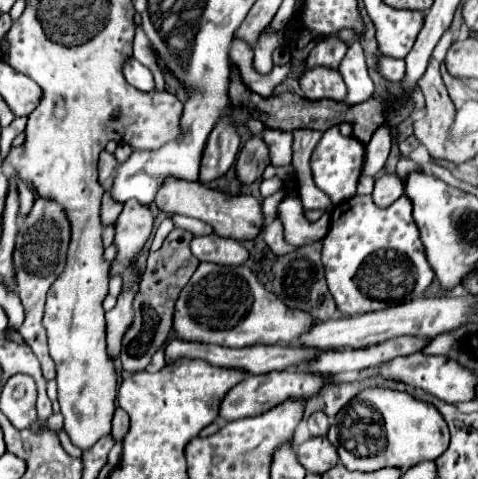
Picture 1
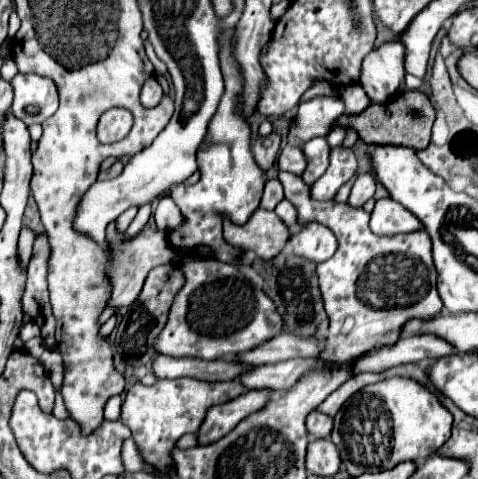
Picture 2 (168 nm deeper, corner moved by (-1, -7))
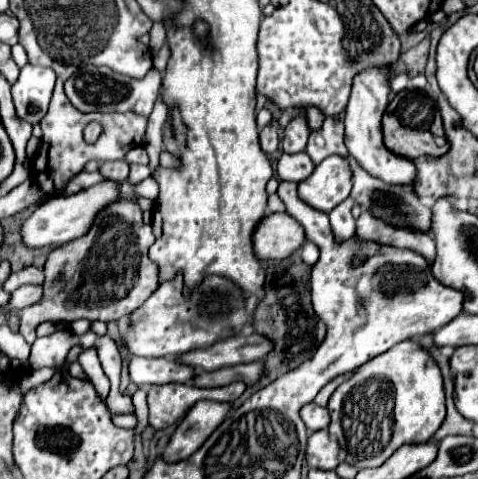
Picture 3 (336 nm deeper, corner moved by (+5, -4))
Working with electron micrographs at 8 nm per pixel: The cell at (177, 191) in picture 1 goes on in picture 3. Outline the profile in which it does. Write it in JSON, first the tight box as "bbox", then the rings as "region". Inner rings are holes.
{"bbox":[254,212,304,260],"region":[[[286,212],[268,214],[254,232],[254,250],[260,260],[288,258],[304,242],[304,228]]]}

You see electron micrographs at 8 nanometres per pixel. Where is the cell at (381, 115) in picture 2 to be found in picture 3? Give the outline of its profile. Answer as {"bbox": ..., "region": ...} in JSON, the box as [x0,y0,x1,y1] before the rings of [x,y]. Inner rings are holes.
{"bbox":[382,90,450,160],"region":[[[402,90],[394,96],[394,100],[388,104],[384,118],[382,118],[382,132],[384,132],[384,144],[390,152],[404,156],[408,160],[414,160],[418,156],[444,156],[450,146],[444,134],[442,116],[436,106],[436,102],[422,90]]]}

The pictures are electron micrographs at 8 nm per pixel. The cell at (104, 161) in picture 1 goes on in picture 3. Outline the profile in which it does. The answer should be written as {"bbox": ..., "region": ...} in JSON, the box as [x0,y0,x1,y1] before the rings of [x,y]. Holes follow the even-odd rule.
{"bbox":[100,160,128,180],"region":[[[120,160],[120,162],[102,162],[100,164],[100,174],[110,178],[110,180],[124,180],[124,178],[128,178],[128,164],[124,160]]]}

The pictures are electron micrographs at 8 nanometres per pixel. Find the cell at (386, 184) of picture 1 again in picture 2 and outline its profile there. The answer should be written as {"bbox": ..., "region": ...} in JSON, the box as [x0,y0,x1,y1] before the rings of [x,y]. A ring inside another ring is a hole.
{"bbox":[370,197,422,235],"region":[[[384,197],[384,199],[378,199],[374,205],[374,211],[370,217],[370,229],[376,235],[396,235],[396,233],[408,233],[408,231],[422,229],[422,225],[398,201]]]}

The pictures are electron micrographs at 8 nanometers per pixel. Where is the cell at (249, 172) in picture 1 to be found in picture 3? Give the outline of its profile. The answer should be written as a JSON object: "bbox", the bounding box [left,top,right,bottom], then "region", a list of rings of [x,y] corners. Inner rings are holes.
{"bbox":[260,118,278,154],"region":[[[272,118],[270,124],[260,132],[260,146],[266,154],[272,154],[278,148],[278,118]]]}

